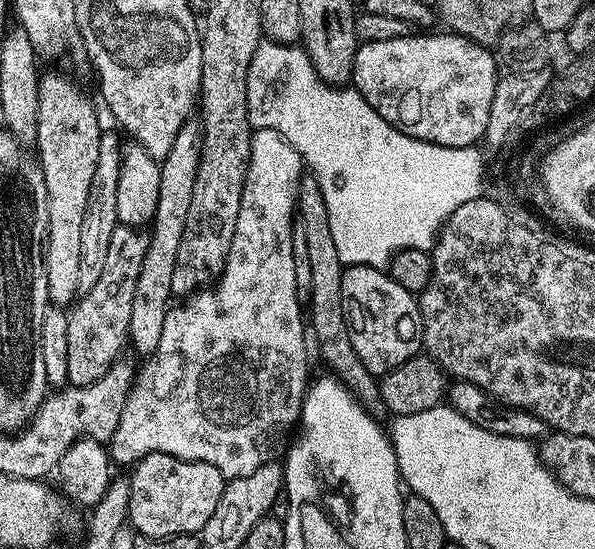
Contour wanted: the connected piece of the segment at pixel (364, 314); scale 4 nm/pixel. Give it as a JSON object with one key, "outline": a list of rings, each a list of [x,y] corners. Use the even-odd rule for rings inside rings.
{"outline":[[[350,265],[338,274],[341,307],[343,308],[346,333],[358,364],[371,373],[382,375],[391,369],[399,369],[416,356],[421,349],[421,326],[417,297],[408,286],[393,280],[390,272],[373,265]]]}

